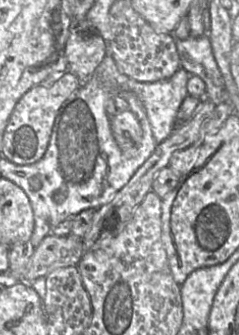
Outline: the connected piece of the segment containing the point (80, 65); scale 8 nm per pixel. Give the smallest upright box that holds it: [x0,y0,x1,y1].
[64,28,106,81]

